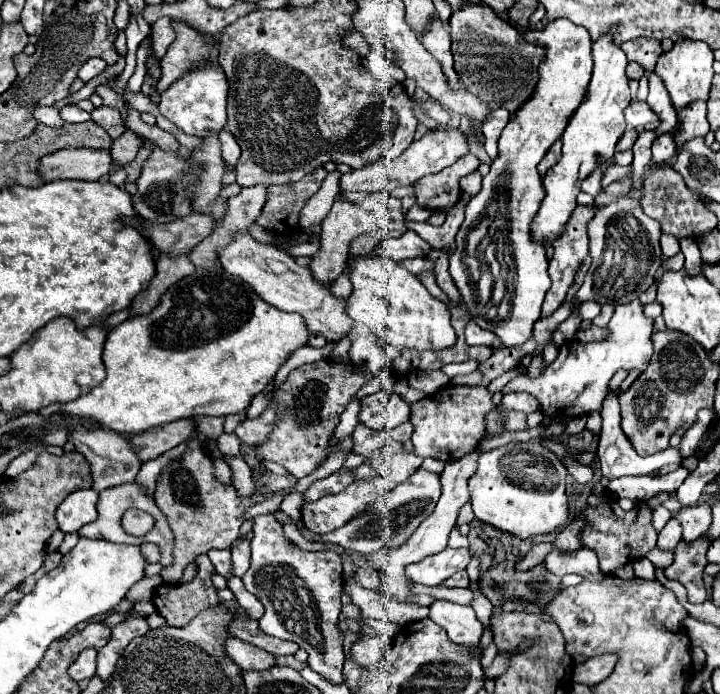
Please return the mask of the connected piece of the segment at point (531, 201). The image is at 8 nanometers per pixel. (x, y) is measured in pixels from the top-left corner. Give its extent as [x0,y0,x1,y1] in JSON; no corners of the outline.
[450,18,594,346]

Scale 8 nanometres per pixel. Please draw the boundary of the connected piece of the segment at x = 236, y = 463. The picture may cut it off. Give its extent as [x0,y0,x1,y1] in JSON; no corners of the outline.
[224,454,254,496]

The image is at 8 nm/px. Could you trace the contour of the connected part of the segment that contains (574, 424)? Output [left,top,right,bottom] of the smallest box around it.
[566,415,586,434]

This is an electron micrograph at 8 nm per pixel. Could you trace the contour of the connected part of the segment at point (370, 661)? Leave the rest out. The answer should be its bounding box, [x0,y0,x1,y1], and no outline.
[352,636,390,668]

